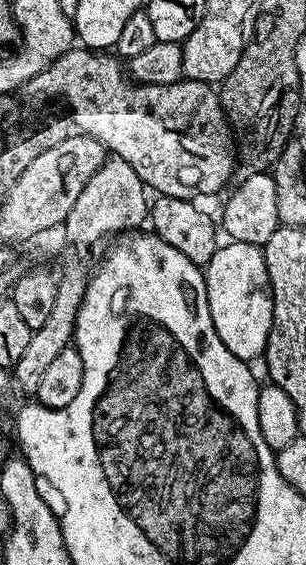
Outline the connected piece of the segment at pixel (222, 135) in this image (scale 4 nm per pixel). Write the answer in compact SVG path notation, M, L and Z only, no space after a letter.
M72 47L64 55L60 55L60 59L56 59L48 67L44 67L44 71L40 71L40 75L33 77L27 85L24 86L24 93L30 97L35 97L38 101L58 101L62 100L64 104L70 108L70 117L74 120L74 125L79 134L91 137L99 141L103 147L107 149L113 156L122 157L124 163L128 163L128 167L132 167L132 171L136 171L136 175L140 175L143 185L147 190L153 191L155 194L164 197L179 197L185 201L194 201L202 199L198 197L210 197L213 193L218 193L226 185L226 180L233 175L236 170L236 146L232 136L232 130L225 111L222 109L222 103L217 92L214 93L209 84L204 81L187 81L180 79L171 85L139 85L133 80L128 79L127 74L117 65L119 62L102 61L98 65L99 54L93 49L85 47Z

